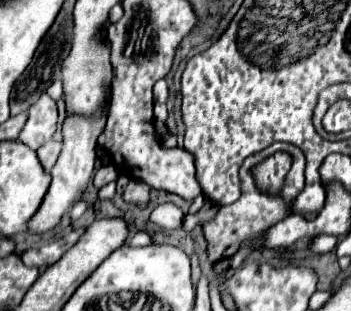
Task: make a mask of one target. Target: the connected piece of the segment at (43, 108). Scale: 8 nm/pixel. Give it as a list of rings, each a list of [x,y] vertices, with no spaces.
[[[42,94],[36,104],[28,110],[28,122],[20,132],[20,140],[30,148],[40,148],[46,138],[50,138],[56,130],[56,102]]]

